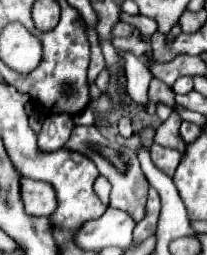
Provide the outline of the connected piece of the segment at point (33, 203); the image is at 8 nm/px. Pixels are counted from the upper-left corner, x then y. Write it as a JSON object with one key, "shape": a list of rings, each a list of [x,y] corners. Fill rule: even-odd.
{"shape":[[[22,178],[22,202],[30,216],[50,216],[58,208],[58,198],[54,188],[46,182]]]}

